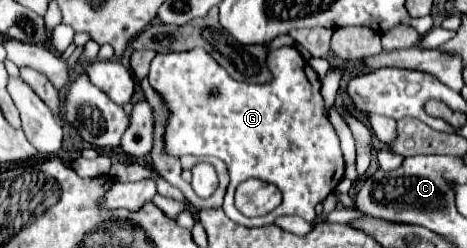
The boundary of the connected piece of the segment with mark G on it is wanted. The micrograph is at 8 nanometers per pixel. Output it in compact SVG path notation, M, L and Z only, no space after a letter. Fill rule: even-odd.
M280 47L280 49L270 51L270 53L268 53L268 69L272 71L272 79L270 79L268 83L276 83L276 85L280 83L280 85L284 85L284 91L268 91L266 85L252 85L252 83L238 83L238 81L234 81L208 53L204 53L204 49L192 49L192 51L182 51L182 53L158 53L158 55L154 57L152 65L150 65L150 75L148 75L148 79L150 79L152 87L164 97L164 101L166 101L170 113L172 113L172 115L170 115L168 129L166 129L166 151L168 151L170 155L174 155L174 157L180 157L180 155L214 155L214 157L220 157L220 159L226 163L228 173L230 173L230 185L228 185L228 191L226 191L226 199L224 199L224 207L222 207L222 209L224 209L224 213L226 213L230 219L234 219L236 223L240 223L240 225L244 225L244 227L270 225L270 223L272 223L276 217L280 217L280 215L298 215L298 217L306 219L308 223L312 223L314 217L316 217L314 207L316 207L318 203L322 203L322 201L334 191L334 187L338 185L338 181L344 177L344 159L342 159L342 151L340 151L338 133L336 133L334 125L328 121L328 117L326 117L326 113L324 113L324 99L320 94L321 83L318 81L316 73L314 73L314 69L308 65L307 61L302 59L302 55L300 55L294 47ZM250 177L262 179L262 181L266 181L266 183L272 183L272 185L276 185L276 187L282 191L282 203L278 205L278 209L274 209L272 213L268 213L268 215L264 215L264 217L256 217L256 219L248 219L248 217L240 215L240 211L234 207L234 189L238 187L240 181L246 181L246 179L250 179Z

